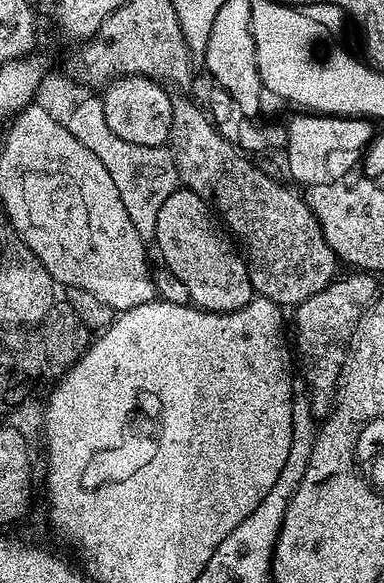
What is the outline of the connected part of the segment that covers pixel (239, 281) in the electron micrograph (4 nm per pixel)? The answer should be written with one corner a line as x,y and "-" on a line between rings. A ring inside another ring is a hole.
178,189
163,201
163,209
159,209
155,221
155,233
155,246
161,250
161,259
165,262
162,264
187,285
189,298
196,306
204,311
234,311
249,303
249,268
219,226
209,204
195,192

